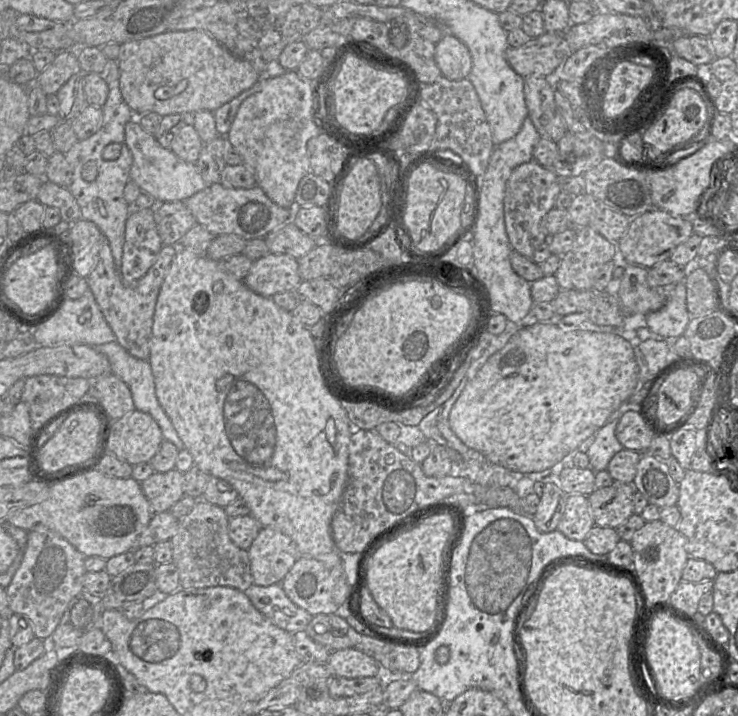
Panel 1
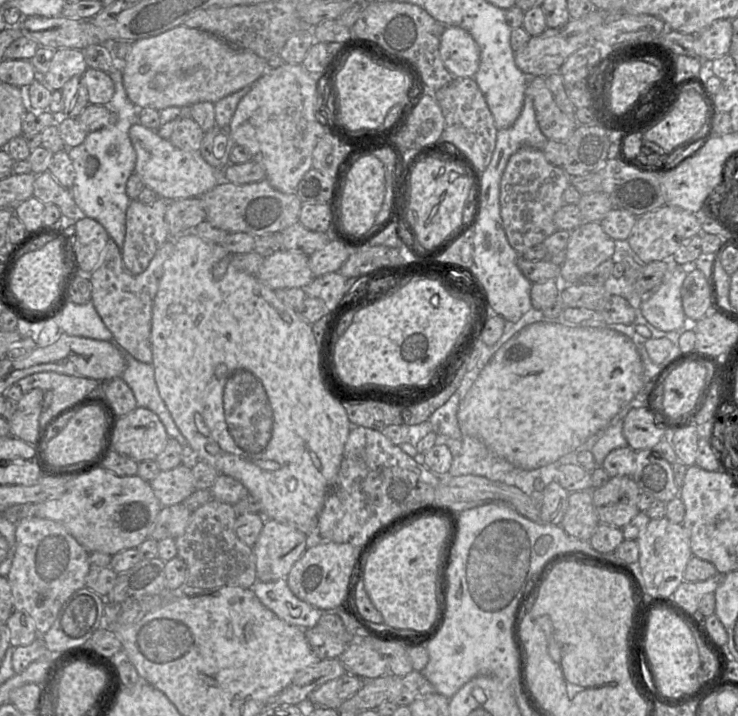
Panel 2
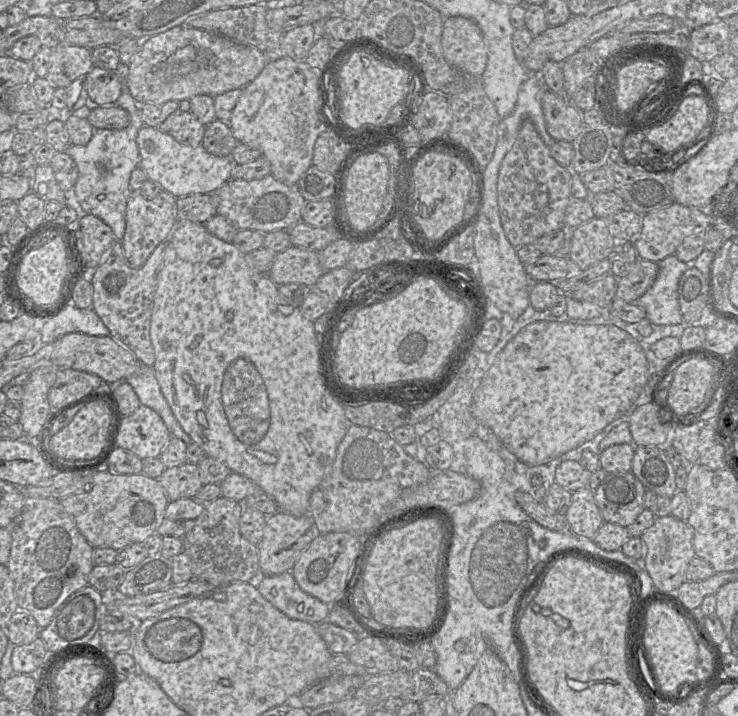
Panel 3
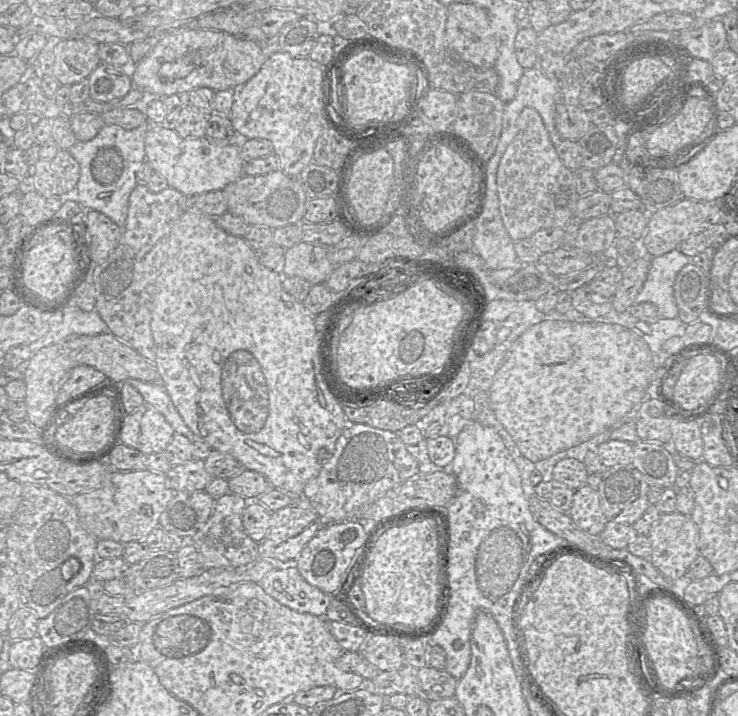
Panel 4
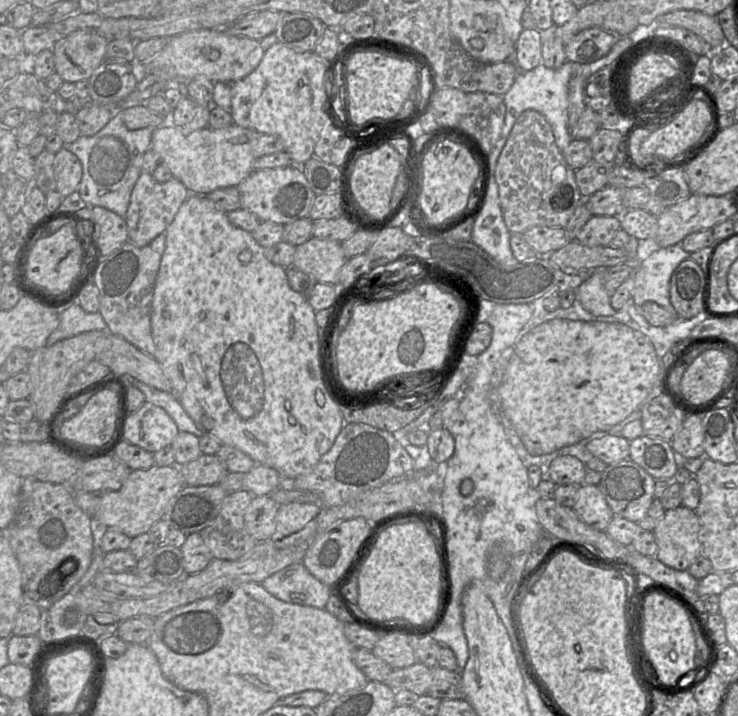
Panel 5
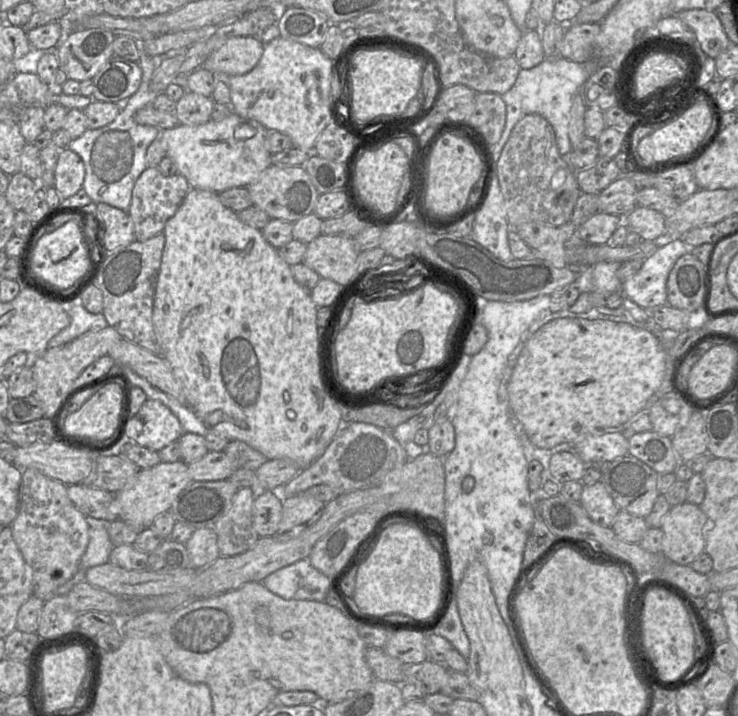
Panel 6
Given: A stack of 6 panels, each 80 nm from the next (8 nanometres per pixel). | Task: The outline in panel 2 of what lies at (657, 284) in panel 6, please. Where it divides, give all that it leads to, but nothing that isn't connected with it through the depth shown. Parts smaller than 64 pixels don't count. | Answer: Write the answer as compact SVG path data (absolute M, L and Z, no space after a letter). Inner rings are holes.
M695 262L672 264L662 283L640 302L645 319L662 331L675 331L684 326L681 287L688 273L696 268Z

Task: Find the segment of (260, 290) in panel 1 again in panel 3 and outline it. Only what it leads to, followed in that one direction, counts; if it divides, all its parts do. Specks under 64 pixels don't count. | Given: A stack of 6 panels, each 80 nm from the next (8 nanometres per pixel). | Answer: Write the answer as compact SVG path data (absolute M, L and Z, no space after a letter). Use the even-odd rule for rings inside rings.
M292 245L276 254L268 276L277 285L301 283L313 287L324 272L318 252Z

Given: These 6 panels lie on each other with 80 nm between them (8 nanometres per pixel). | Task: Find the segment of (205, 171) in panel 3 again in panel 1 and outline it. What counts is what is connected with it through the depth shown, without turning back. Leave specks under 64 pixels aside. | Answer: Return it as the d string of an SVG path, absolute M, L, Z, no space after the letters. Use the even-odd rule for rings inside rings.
M137 118L132 119L125 126L125 142L133 155L130 179L143 192L154 197L157 203L184 201L208 186L195 163L185 162L178 158L170 148L162 147L154 135L141 127Z

